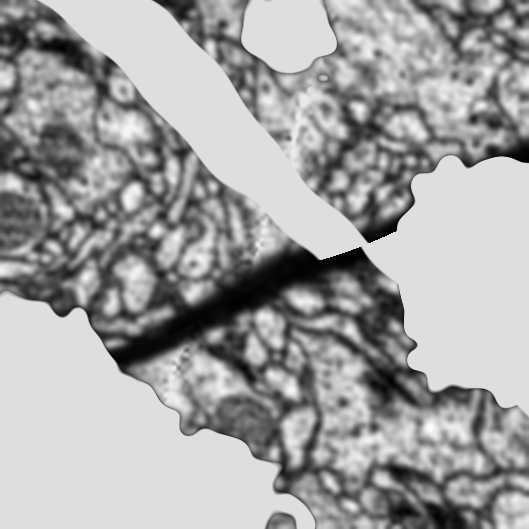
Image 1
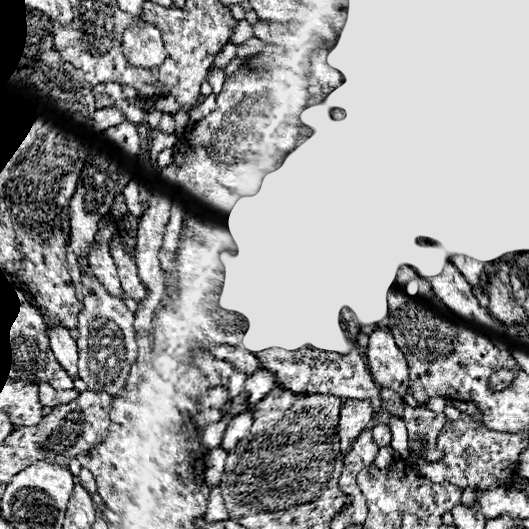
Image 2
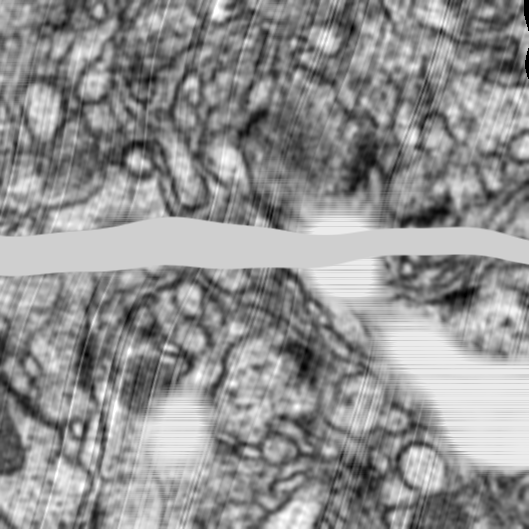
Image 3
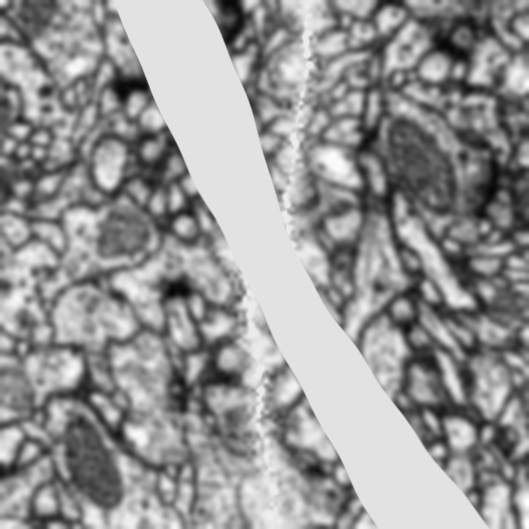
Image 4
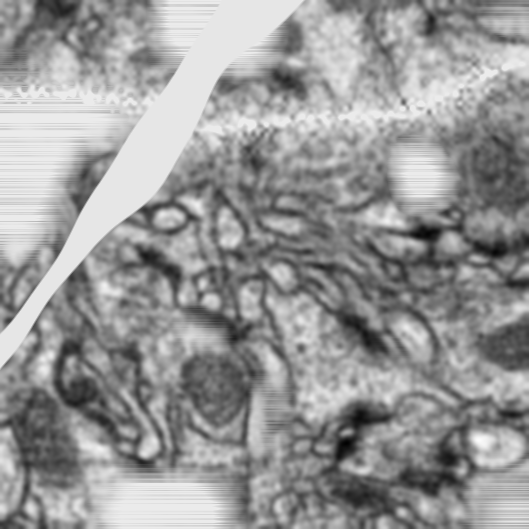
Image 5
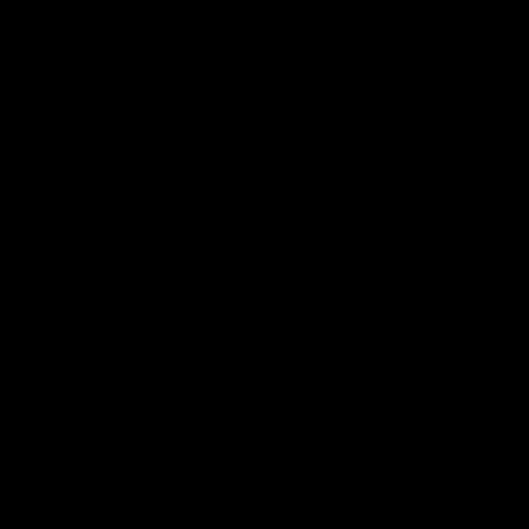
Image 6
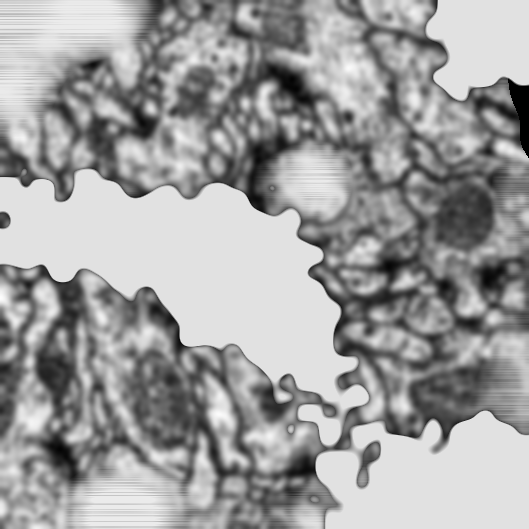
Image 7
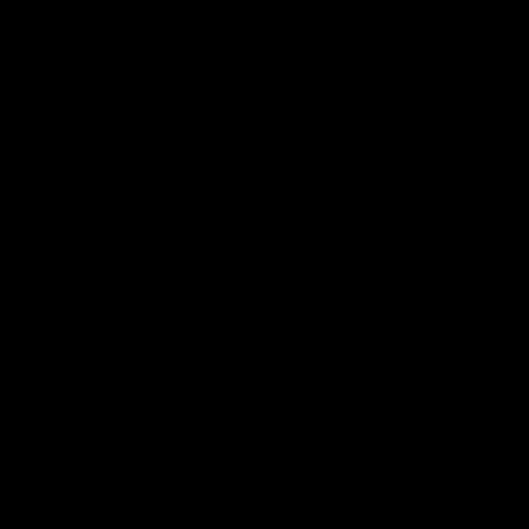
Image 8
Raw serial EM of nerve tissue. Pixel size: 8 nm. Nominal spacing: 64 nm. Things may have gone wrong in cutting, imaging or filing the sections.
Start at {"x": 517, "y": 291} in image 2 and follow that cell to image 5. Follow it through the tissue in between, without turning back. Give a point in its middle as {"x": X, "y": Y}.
{"x": 480, "y": 280}

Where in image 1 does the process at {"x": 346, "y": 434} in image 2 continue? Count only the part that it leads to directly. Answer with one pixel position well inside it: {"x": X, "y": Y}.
{"x": 298, "y": 428}

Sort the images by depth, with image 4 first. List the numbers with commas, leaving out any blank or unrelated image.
4, 3, 1, 5, 7, 2

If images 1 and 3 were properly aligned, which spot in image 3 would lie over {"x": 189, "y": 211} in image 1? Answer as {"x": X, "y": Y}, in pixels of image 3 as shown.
{"x": 88, "y": 32}

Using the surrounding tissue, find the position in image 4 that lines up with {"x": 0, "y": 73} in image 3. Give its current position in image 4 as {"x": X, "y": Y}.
{"x": 83, "y": 126}

